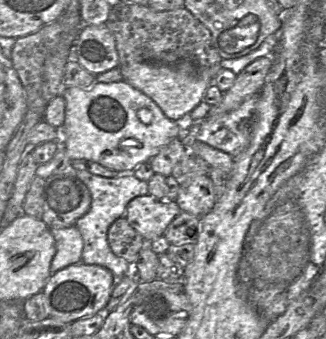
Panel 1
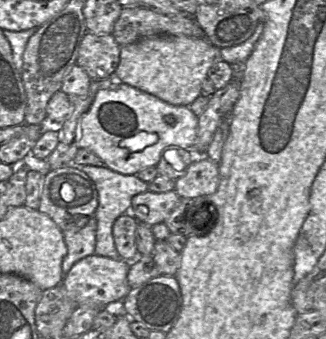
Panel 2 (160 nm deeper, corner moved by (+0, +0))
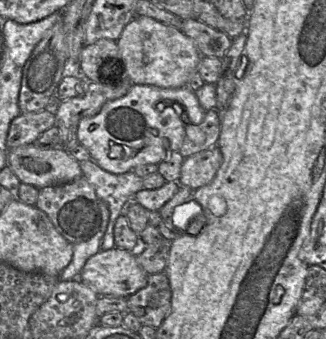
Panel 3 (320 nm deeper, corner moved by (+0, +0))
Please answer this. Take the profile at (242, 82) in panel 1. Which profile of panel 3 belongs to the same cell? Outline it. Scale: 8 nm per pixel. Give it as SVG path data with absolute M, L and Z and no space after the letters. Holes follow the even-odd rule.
M215 109L208 110L200 124L186 124L185 137L179 152L184 158L187 158L216 146L219 136L220 114Z

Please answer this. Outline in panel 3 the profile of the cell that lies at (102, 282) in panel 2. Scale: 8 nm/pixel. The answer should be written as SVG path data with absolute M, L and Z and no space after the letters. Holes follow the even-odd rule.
M115 246L91 256L78 279L98 296L129 297L146 286L148 276L131 251Z

